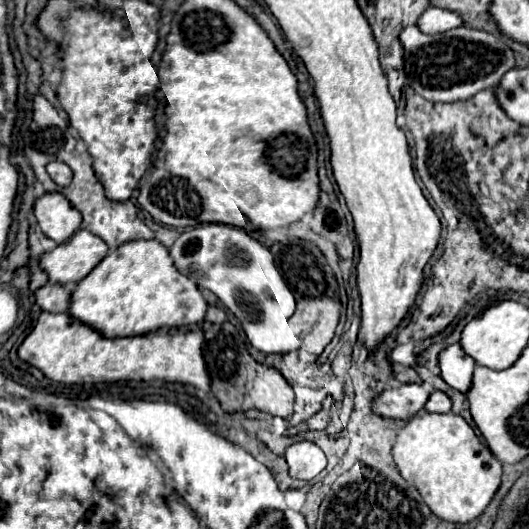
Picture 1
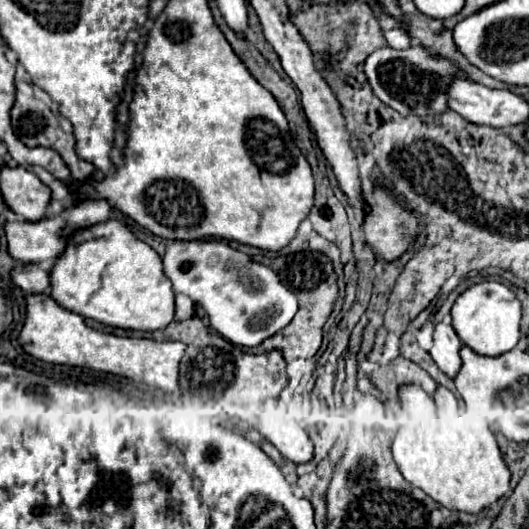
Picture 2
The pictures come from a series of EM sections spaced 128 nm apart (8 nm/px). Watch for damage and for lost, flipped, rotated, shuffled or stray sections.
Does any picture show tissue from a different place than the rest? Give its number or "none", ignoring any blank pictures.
none

